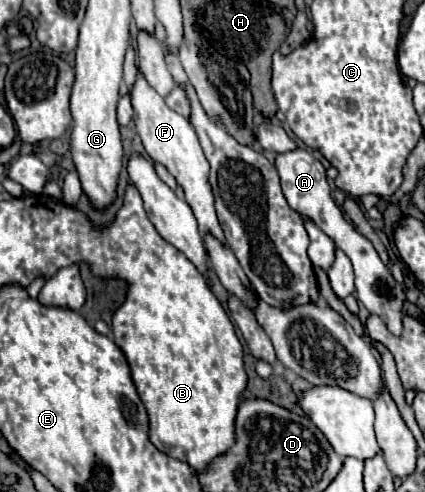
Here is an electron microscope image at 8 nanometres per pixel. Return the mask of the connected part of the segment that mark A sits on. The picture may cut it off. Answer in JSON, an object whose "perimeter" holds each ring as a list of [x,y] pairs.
{"perimeter":[[[299,148],[287,154],[279,154],[277,156],[277,172],[281,178],[281,188],[283,188],[283,196],[287,200],[287,204],[299,212],[303,218],[313,220],[333,242],[335,246],[339,246],[349,260],[353,262],[355,268],[355,290],[357,290],[357,300],[371,312],[377,314],[387,330],[395,336],[401,336],[403,332],[403,316],[405,316],[405,300],[407,300],[407,292],[405,288],[389,274],[387,266],[381,262],[381,258],[377,256],[373,244],[357,234],[357,230],[343,218],[341,210],[337,208],[337,204],[333,202],[331,194],[329,194],[329,184],[327,184],[327,176],[325,176],[325,168],[319,160],[315,160],[307,150]]]}

